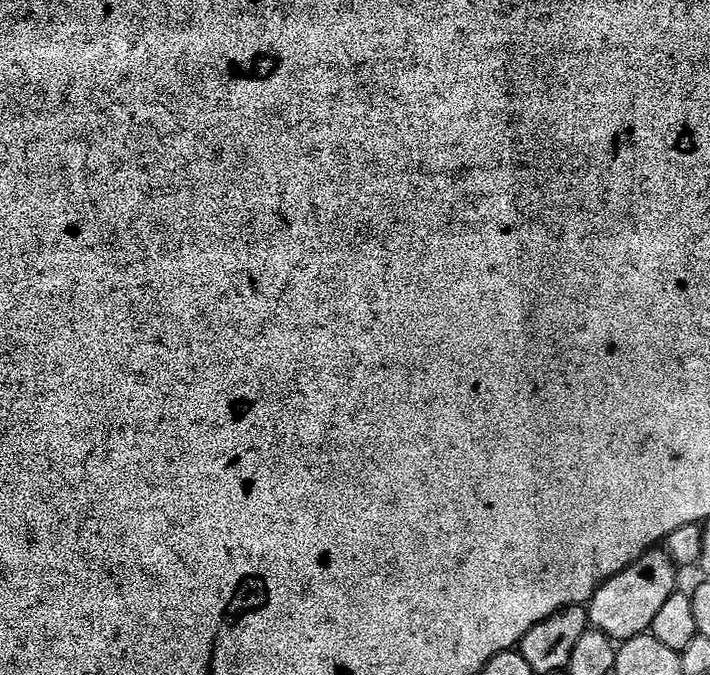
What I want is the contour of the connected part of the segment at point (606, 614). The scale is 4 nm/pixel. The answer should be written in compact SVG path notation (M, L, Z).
M649 550L638 557L626 570L610 578L597 588L587 605L588 623L593 629L606 634L614 642L623 642L645 635L658 618L662 606L678 591L678 569L667 551Z

